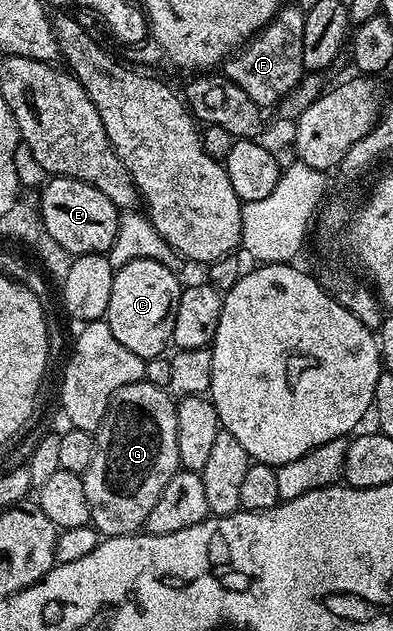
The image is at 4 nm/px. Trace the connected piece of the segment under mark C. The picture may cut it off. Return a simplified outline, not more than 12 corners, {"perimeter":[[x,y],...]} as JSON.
{"perimeter":[[156,259],[114,271],[104,319],[144,359],[173,342],[184,288]]}

